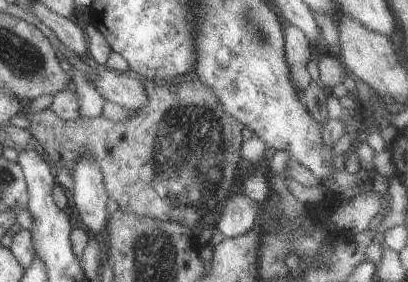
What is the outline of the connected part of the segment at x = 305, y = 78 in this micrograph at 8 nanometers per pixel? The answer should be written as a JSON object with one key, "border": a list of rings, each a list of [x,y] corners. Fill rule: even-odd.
{"border":[[[294,25],[284,29],[283,32],[285,60],[288,64],[289,78],[301,97],[305,87],[311,82],[311,75],[307,70],[307,65],[312,59],[309,39],[302,30]]]}

